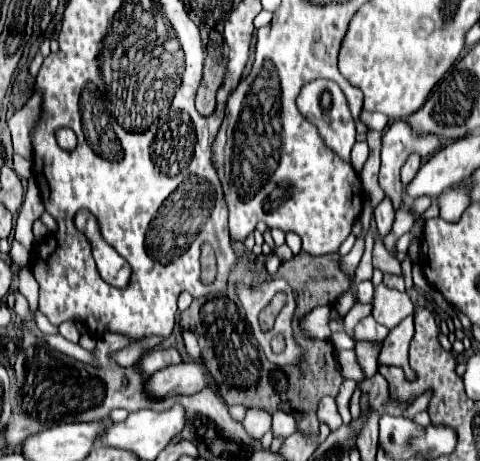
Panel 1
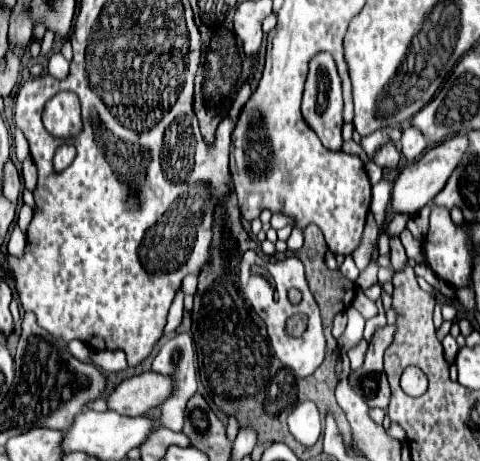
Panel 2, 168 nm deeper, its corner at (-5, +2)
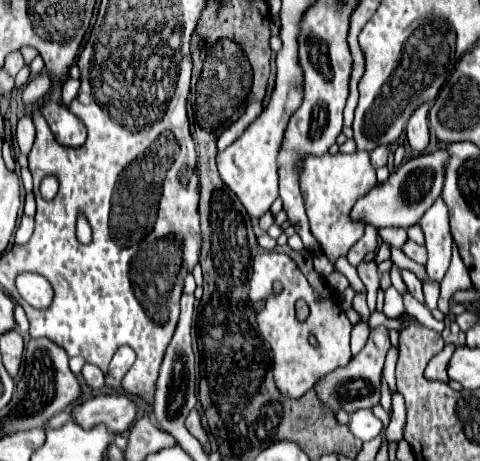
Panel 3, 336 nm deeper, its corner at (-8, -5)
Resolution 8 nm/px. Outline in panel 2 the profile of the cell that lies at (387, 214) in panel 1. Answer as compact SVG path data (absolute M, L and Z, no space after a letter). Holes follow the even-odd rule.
M393 235L389 239L389 243L391 243L391 265L393 265L393 269L401 269L407 263L405 249L403 249L403 245L401 245L401 241L399 241L397 235Z

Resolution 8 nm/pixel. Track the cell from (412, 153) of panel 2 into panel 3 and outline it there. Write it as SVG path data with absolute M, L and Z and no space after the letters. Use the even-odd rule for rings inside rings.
M422 104L412 112L406 128L406 136L410 142L410 148L416 152L422 152L428 146L430 132L428 132L428 104Z

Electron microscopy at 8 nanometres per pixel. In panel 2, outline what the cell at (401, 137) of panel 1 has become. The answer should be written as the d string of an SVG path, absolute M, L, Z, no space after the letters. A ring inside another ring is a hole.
M387 143L383 149L377 151L377 165L381 167L387 167L387 169L393 169L399 165L399 159L401 159L401 151L395 147L395 143Z

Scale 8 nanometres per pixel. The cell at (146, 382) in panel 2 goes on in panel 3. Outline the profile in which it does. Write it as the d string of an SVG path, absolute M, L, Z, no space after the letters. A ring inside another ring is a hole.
M98 394L80 402L72 410L72 420L82 428L96 428L104 424L108 432L128 432L136 418L136 404L126 394Z

